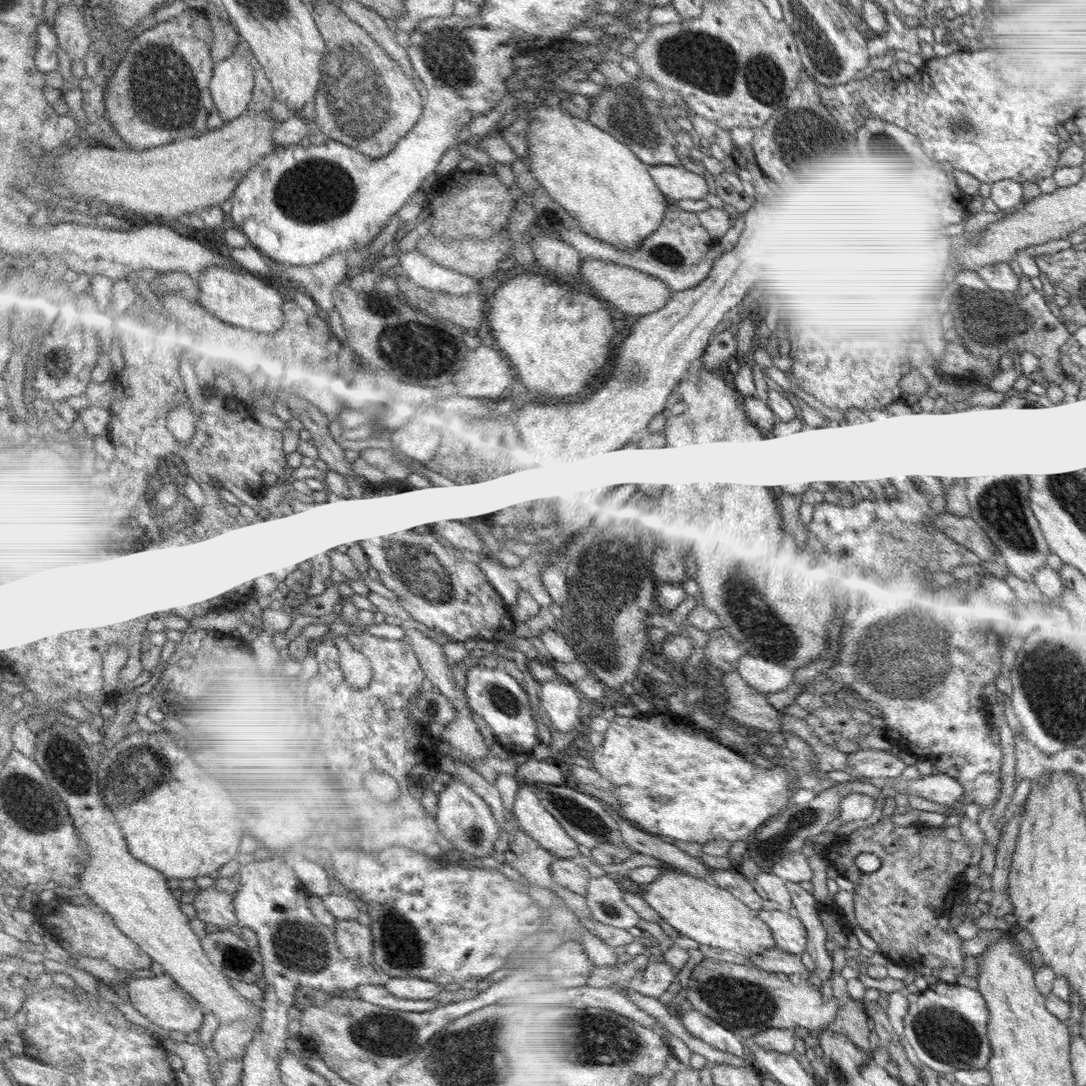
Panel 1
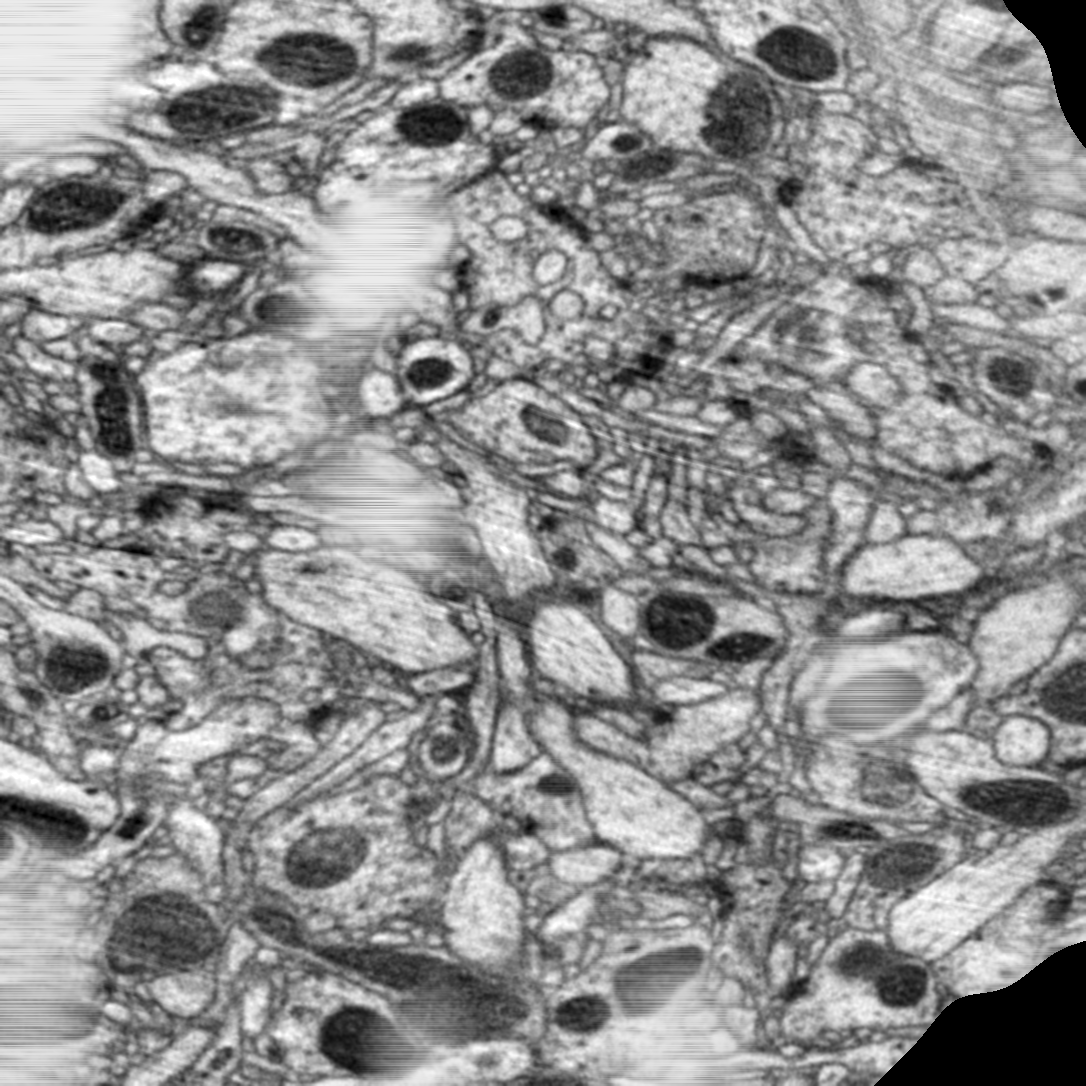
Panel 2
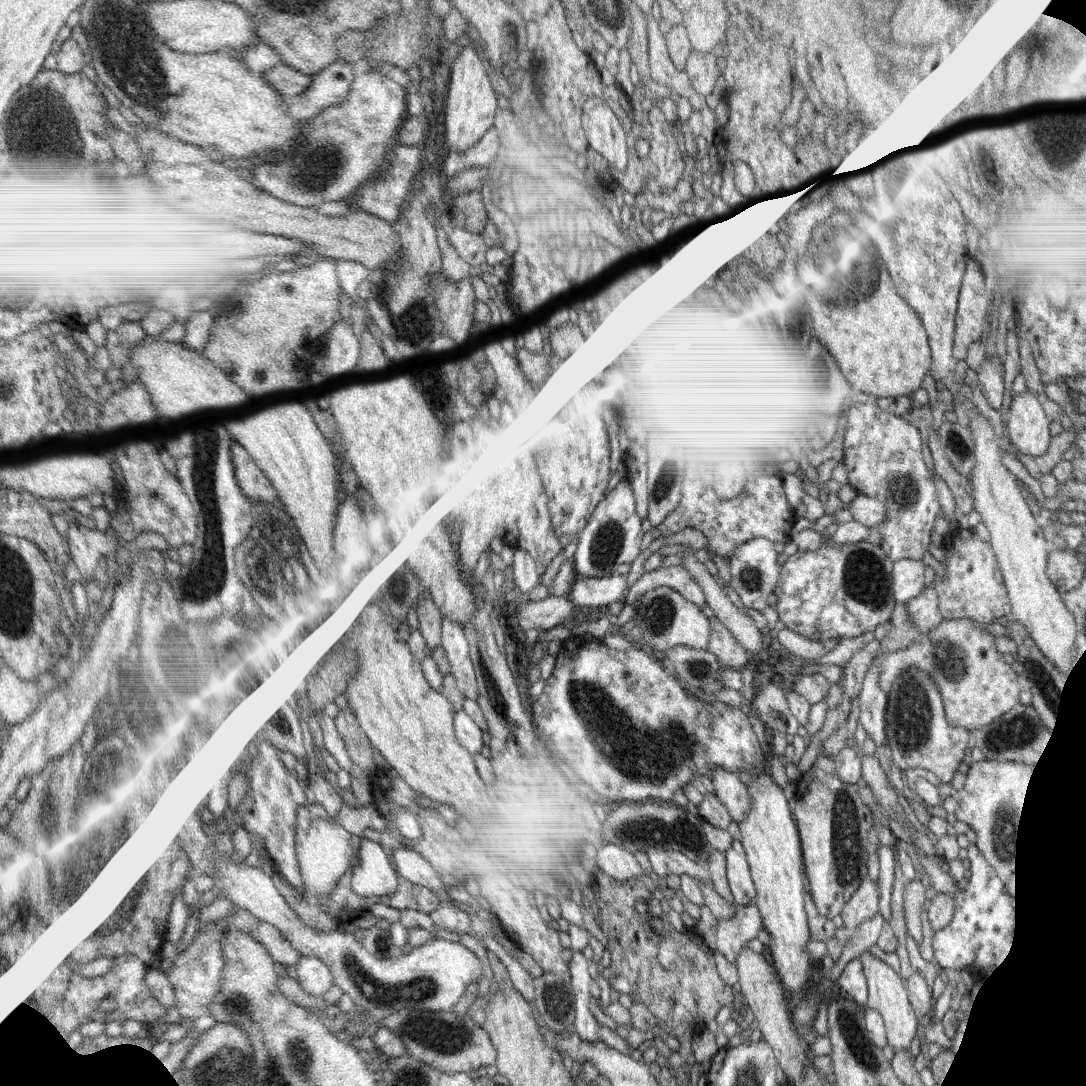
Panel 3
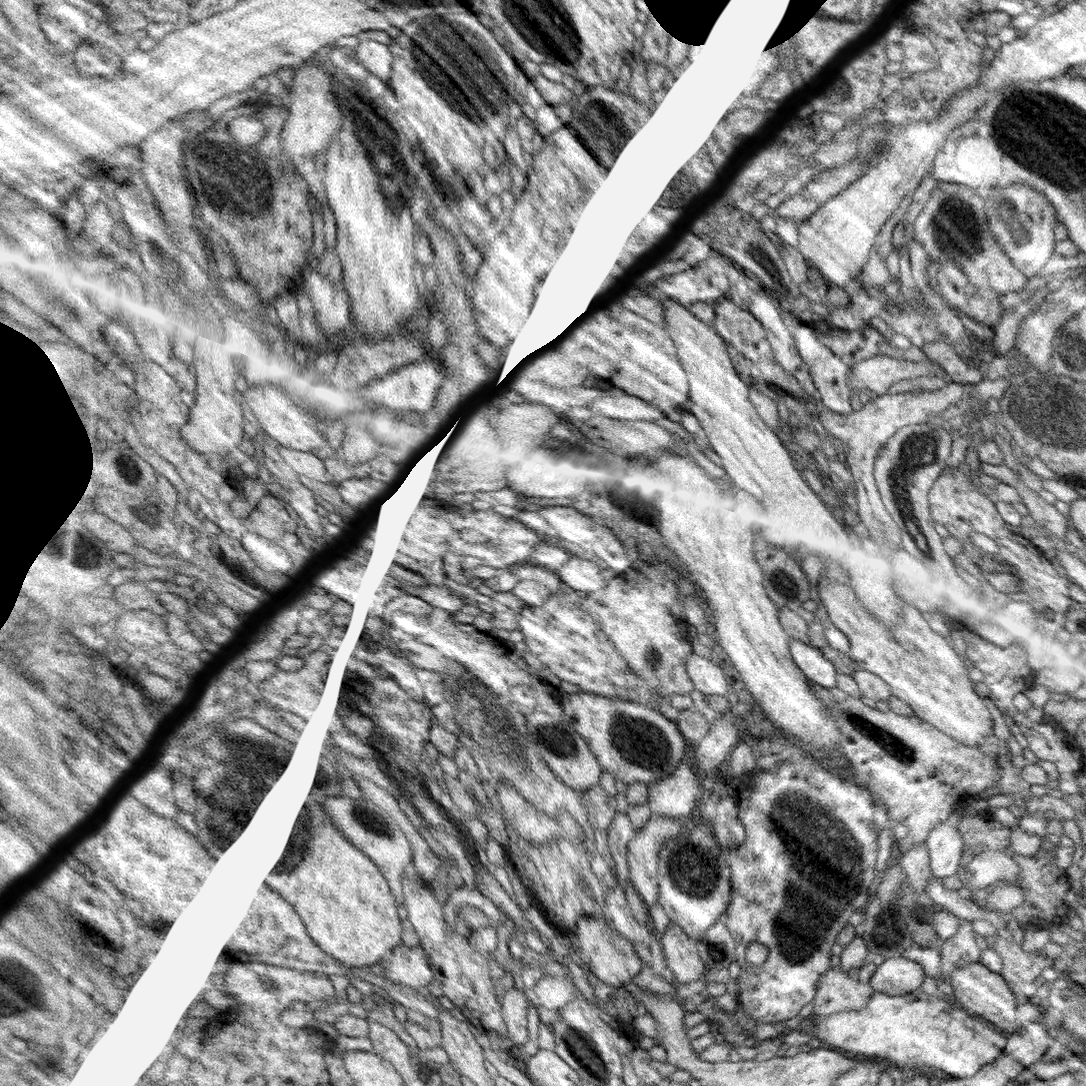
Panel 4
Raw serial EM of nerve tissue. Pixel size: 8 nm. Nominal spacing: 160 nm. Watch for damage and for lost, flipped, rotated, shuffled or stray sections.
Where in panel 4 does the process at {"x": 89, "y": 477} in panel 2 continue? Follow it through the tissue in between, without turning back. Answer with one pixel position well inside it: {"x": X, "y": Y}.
{"x": 947, "y": 846}

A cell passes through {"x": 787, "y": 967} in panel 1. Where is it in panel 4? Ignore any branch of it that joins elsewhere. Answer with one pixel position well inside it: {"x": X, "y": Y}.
{"x": 959, "y": 950}

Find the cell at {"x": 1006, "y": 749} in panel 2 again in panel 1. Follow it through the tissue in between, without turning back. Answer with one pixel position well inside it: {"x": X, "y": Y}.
{"x": 233, "y": 85}

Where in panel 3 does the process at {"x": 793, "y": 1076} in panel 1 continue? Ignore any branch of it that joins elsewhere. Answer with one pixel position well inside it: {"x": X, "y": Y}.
{"x": 853, "y": 985}

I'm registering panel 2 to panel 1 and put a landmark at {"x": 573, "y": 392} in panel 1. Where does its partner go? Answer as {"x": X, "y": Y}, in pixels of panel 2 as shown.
{"x": 553, "y": 628}

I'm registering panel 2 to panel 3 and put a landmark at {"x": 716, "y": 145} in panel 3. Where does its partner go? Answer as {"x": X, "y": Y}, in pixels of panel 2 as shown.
{"x": 844, "y": 246}

